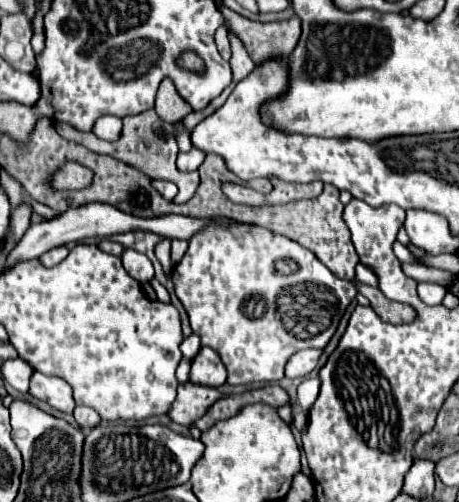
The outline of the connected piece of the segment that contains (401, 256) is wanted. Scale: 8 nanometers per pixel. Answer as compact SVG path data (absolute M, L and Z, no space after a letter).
M394 242L393 252L401 263L420 264L416 256L409 251L407 246L402 246L400 242Z

